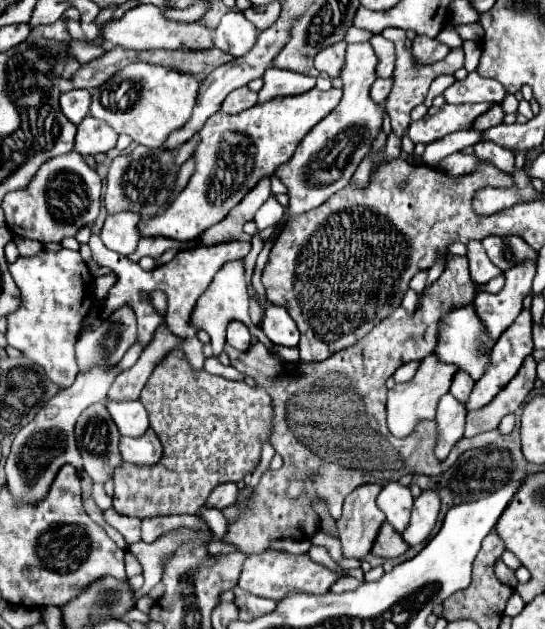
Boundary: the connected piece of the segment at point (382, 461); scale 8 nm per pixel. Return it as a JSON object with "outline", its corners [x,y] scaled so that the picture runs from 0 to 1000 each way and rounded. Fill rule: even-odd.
{"outline":[[[822,405],[818,428],[807,437],[804,447],[796,447],[789,456],[782,456],[771,472],[767,472],[767,488],[749,498],[738,485],[708,504],[708,510],[697,510],[694,520],[686,520],[657,548],[646,548],[631,558],[620,558],[606,564],[598,574],[587,577],[525,577],[499,564],[488,548],[473,545],[462,548],[459,558],[437,560],[424,548],[415,545],[411,555],[418,563],[422,580],[433,583],[440,593],[466,599],[470,609],[477,609],[484,618],[492,618],[503,644],[503,679],[499,679],[499,695],[495,704],[506,714],[510,723],[517,723],[521,739],[510,749],[488,749],[477,762],[477,768],[466,774],[466,809],[455,809],[429,835],[418,838],[415,854],[407,857],[411,863],[433,870],[437,876],[462,882],[462,879],[484,879],[492,866],[506,857],[539,857],[539,860],[565,860],[576,854],[587,841],[587,819],[576,812],[576,793],[591,793],[609,819],[609,825],[624,825],[628,819],[628,800],[639,784],[646,784],[657,771],[664,768],[694,768],[708,771],[716,765],[730,765],[738,755],[807,755],[833,733],[859,714],[870,711],[888,711],[906,704],[917,695],[914,682],[881,688],[866,698],[848,695],[826,717],[826,723],[815,733],[804,733],[796,723],[796,711],[804,704],[804,676],[800,669],[771,669],[760,682],[741,698],[719,695],[719,688],[708,679],[708,603],[741,577],[760,574],[760,571],[778,571],[793,561],[796,555],[796,529],[800,529],[800,514],[804,504],[818,494],[829,491],[833,485],[855,485],[855,479],[870,475],[870,453],[862,447],[862,431],[859,431],[859,415],[851,405]],[[583,752],[587,765],[569,762],[569,755]]]}

